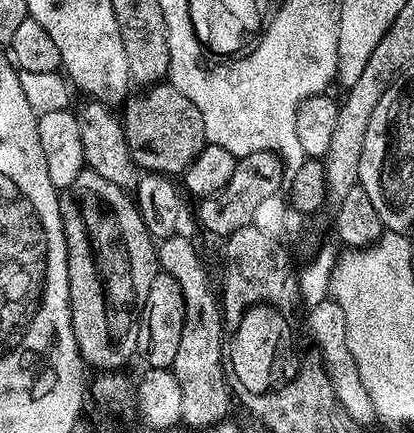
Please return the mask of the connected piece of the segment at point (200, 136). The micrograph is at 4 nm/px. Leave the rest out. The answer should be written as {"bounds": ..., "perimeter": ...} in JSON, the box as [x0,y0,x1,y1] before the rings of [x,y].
{"bounds":[122,84,208,175],"perimeter":[[[158,84],[148,91],[136,93],[122,106],[122,125],[132,159],[144,172],[183,175],[208,142],[202,112],[198,112],[198,108],[171,84]]]}

